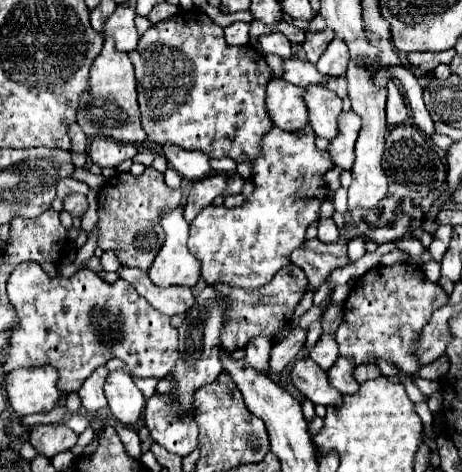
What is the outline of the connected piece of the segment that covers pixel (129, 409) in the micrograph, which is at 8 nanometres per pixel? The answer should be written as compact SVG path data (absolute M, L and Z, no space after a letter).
M114 370L108 374L104 384L104 394L108 398L108 406L116 420L120 420L126 426L134 426L140 420L146 398L136 388L132 376L126 370Z

